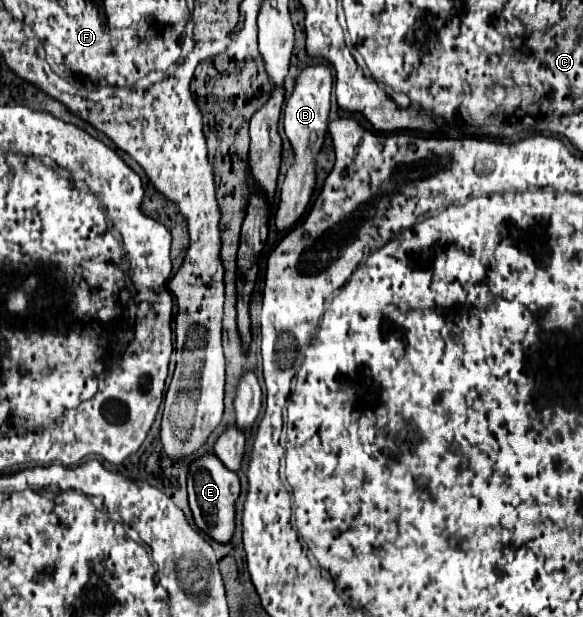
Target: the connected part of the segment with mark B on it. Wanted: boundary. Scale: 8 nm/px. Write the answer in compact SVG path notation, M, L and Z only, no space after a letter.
M323 63L307 65L297 75L293 93L285 103L283 125L285 125L285 135L291 141L293 151L295 151L295 163L287 171L287 177L283 181L281 195L279 195L279 207L275 211L275 225L279 231L289 229L293 223L297 223L311 201L311 195L315 189L315 155L319 153L323 145L327 123L329 123L327 119L329 119L329 109L331 109L331 87L333 87L333 79L327 65Z

